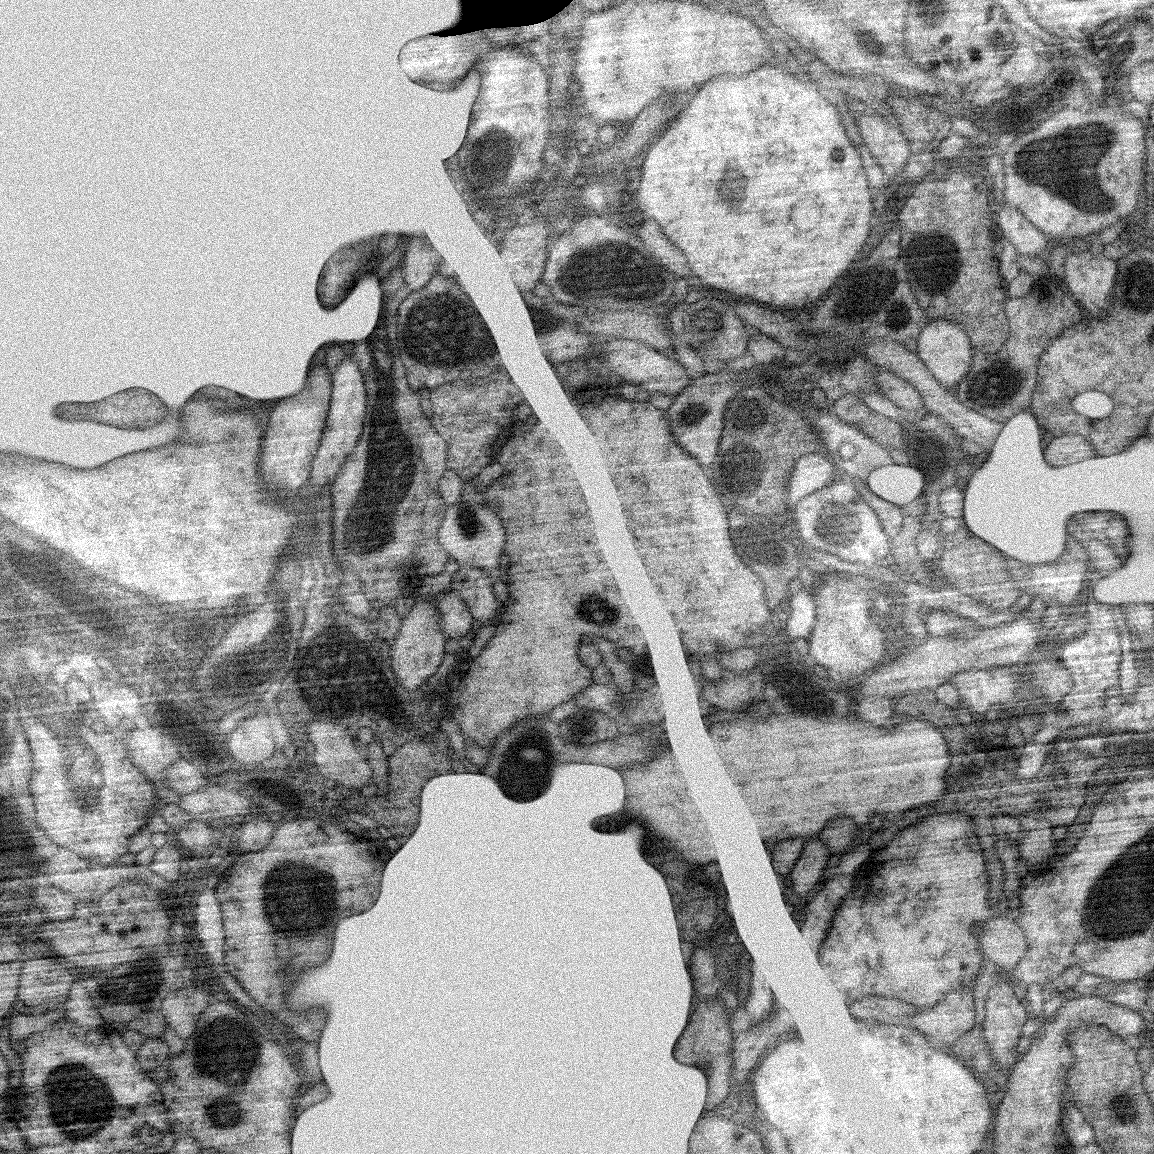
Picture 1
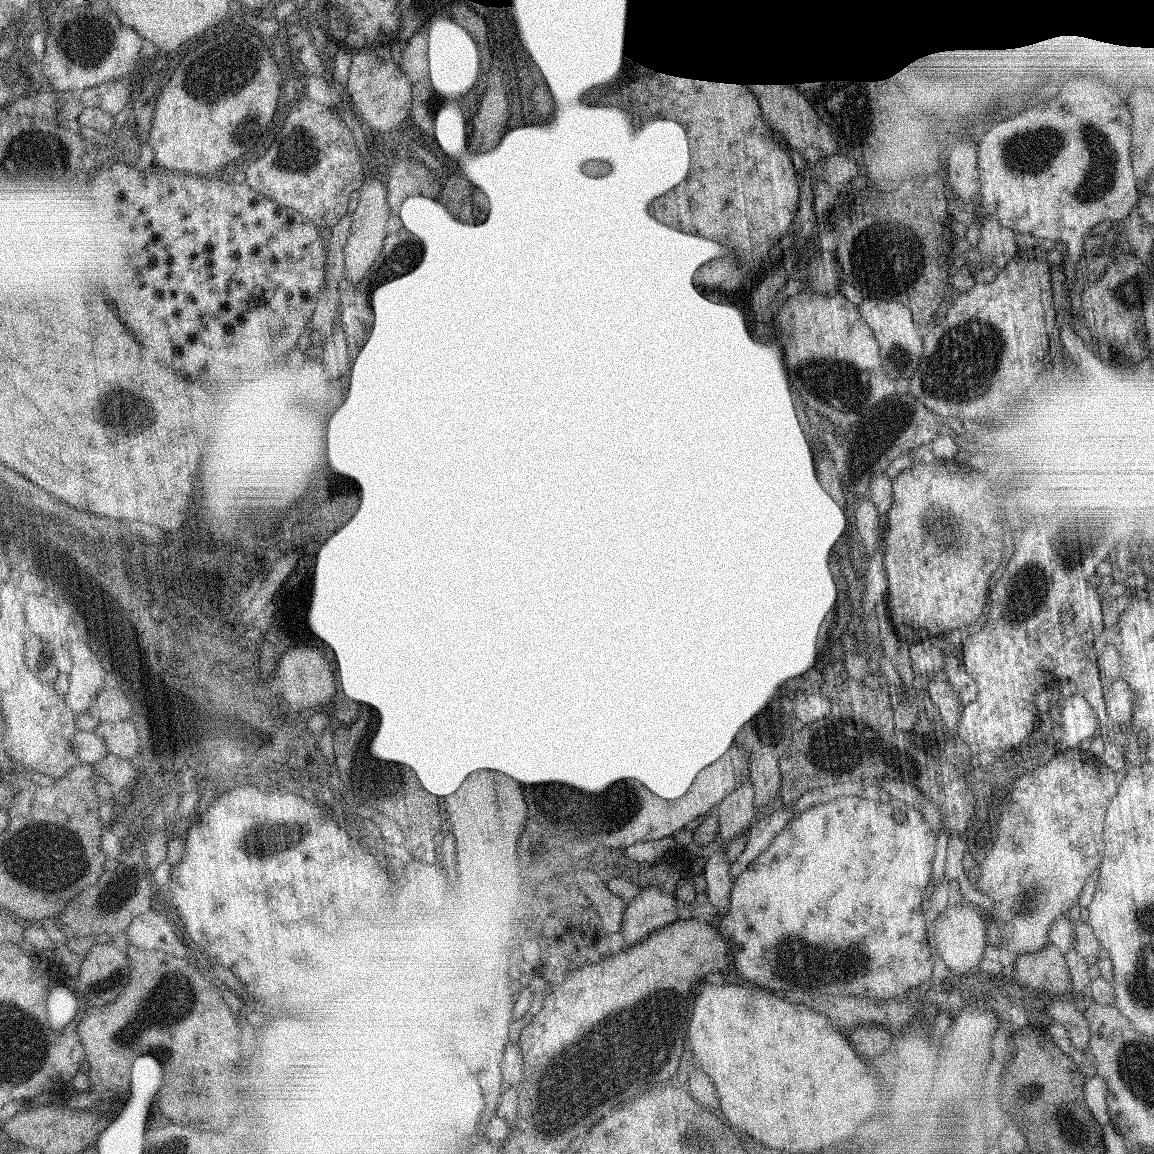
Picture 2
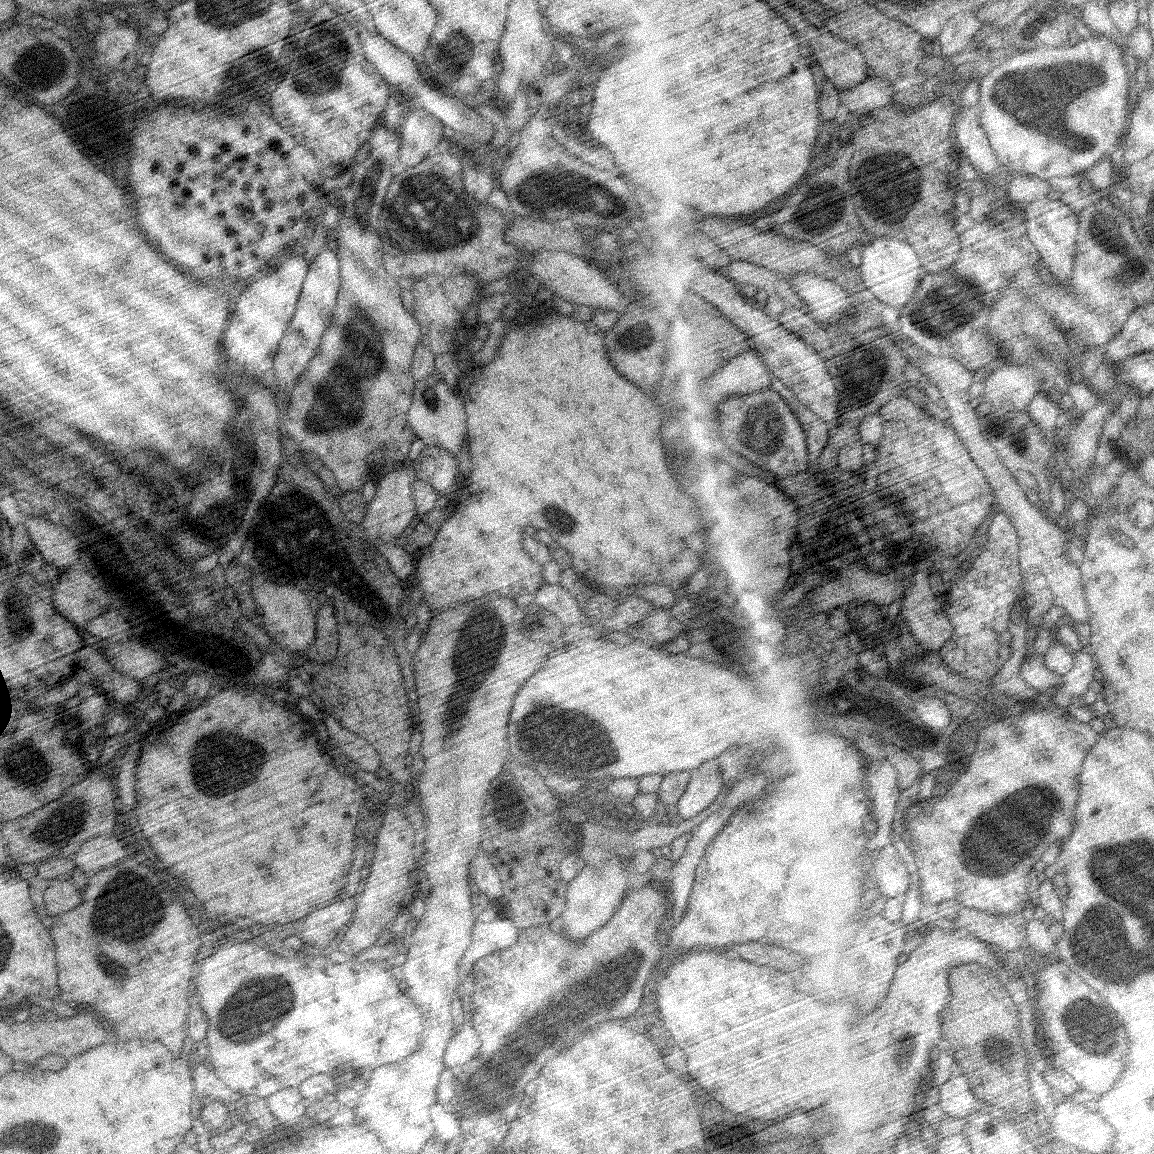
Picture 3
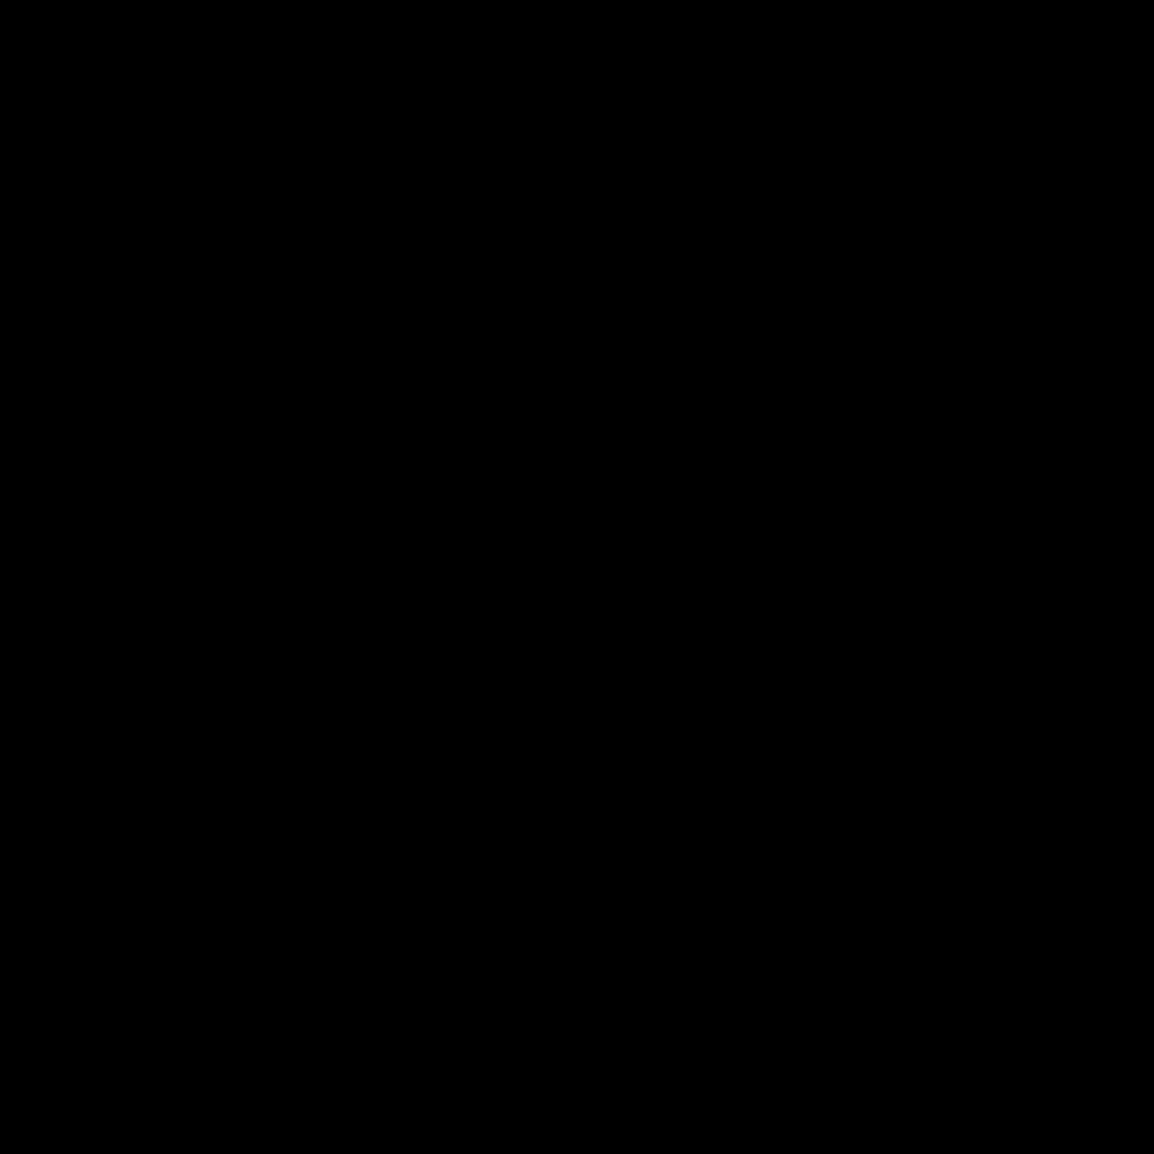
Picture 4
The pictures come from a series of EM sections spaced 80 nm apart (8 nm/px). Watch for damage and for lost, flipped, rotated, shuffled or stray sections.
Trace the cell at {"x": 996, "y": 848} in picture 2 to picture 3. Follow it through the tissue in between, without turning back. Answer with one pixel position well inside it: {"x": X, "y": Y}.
{"x": 1019, "y": 793}

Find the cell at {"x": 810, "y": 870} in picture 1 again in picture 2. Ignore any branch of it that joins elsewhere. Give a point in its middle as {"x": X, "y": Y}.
{"x": 735, "y": 812}

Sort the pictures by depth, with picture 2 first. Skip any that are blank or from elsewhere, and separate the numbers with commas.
2, 3, 1

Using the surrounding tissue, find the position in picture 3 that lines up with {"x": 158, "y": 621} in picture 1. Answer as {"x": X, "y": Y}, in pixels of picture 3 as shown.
{"x": 114, "y": 471}

